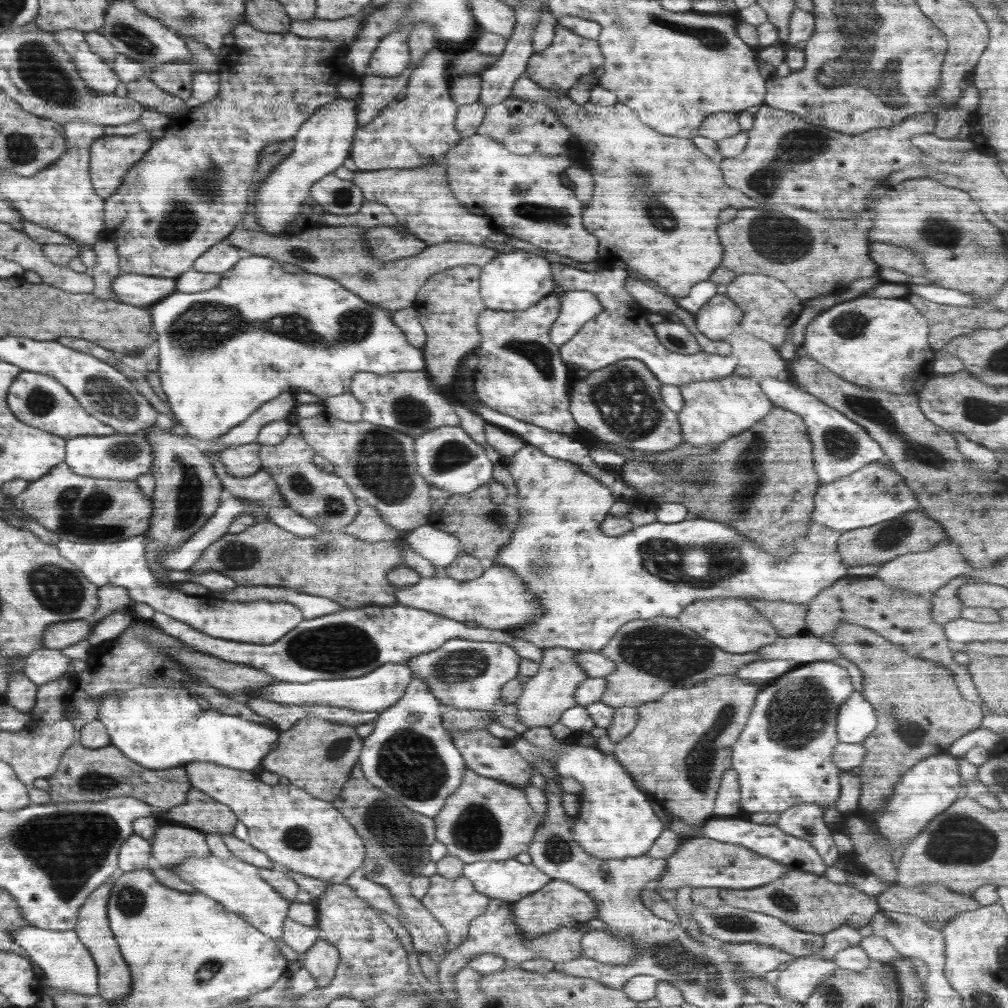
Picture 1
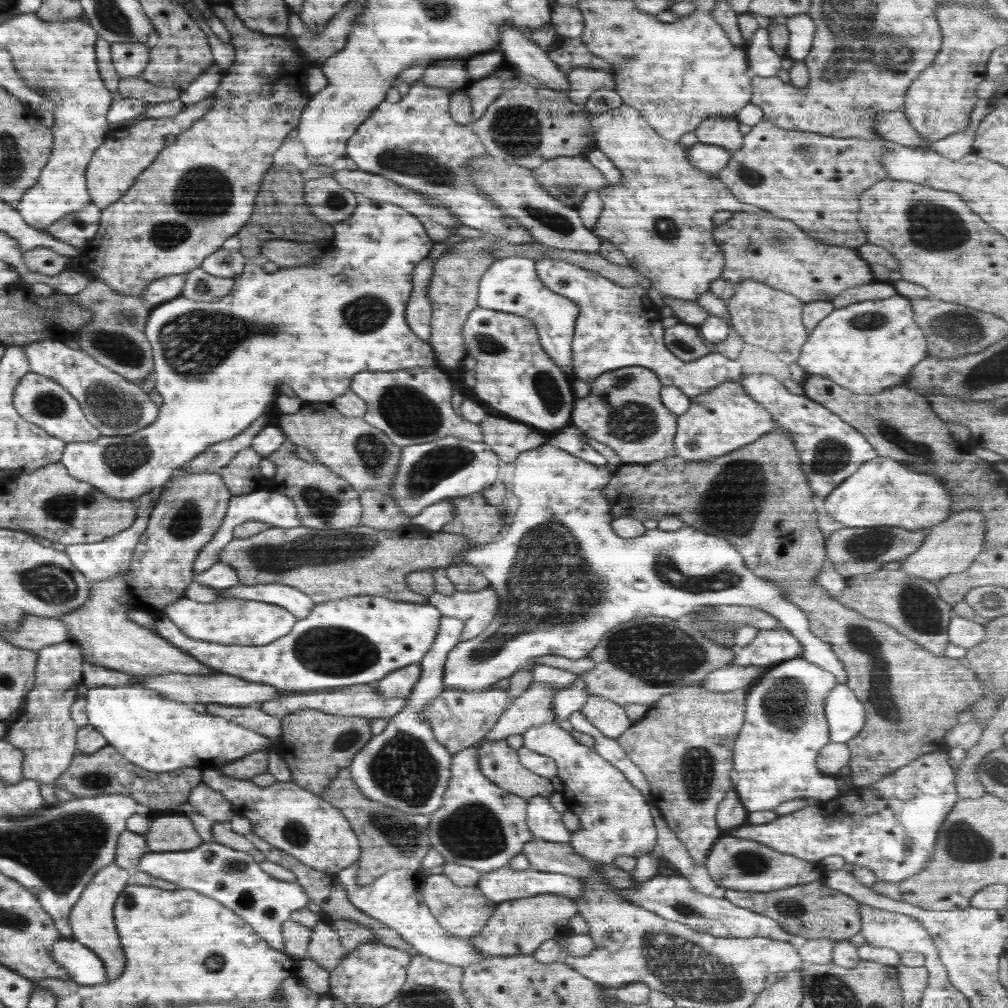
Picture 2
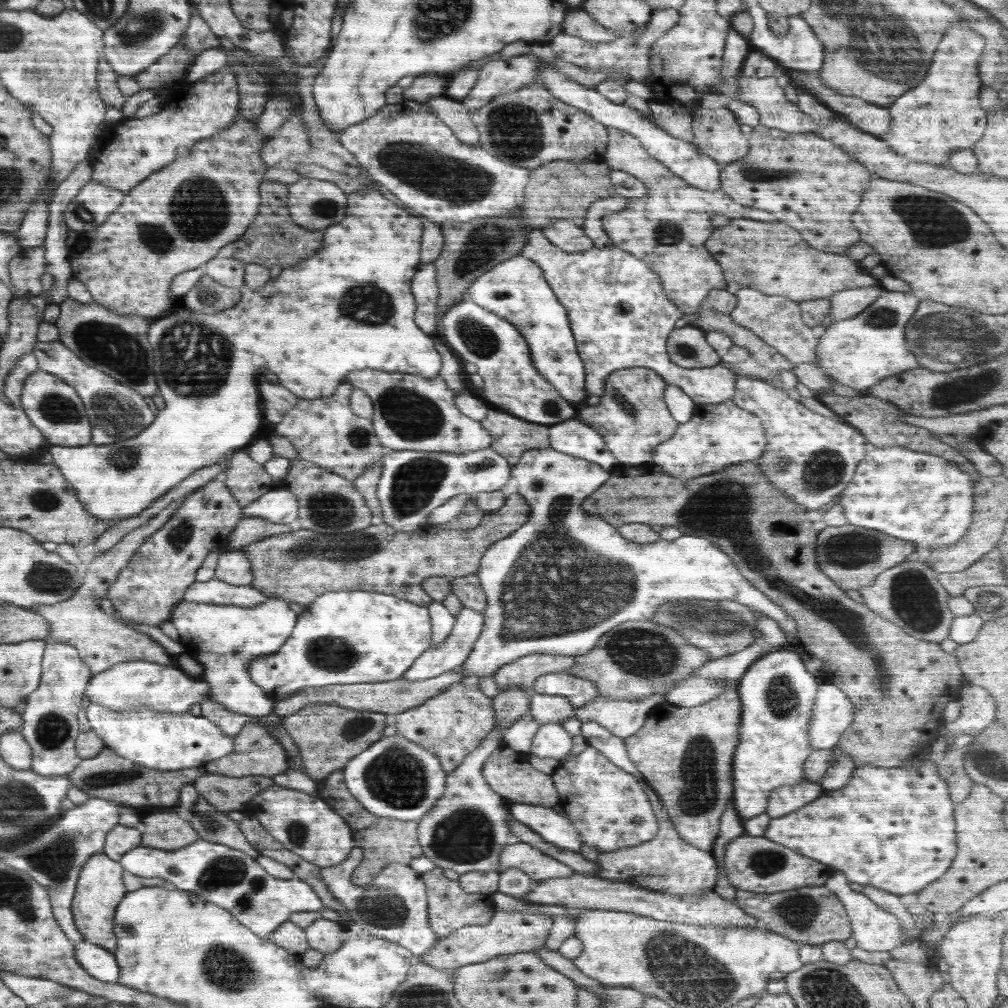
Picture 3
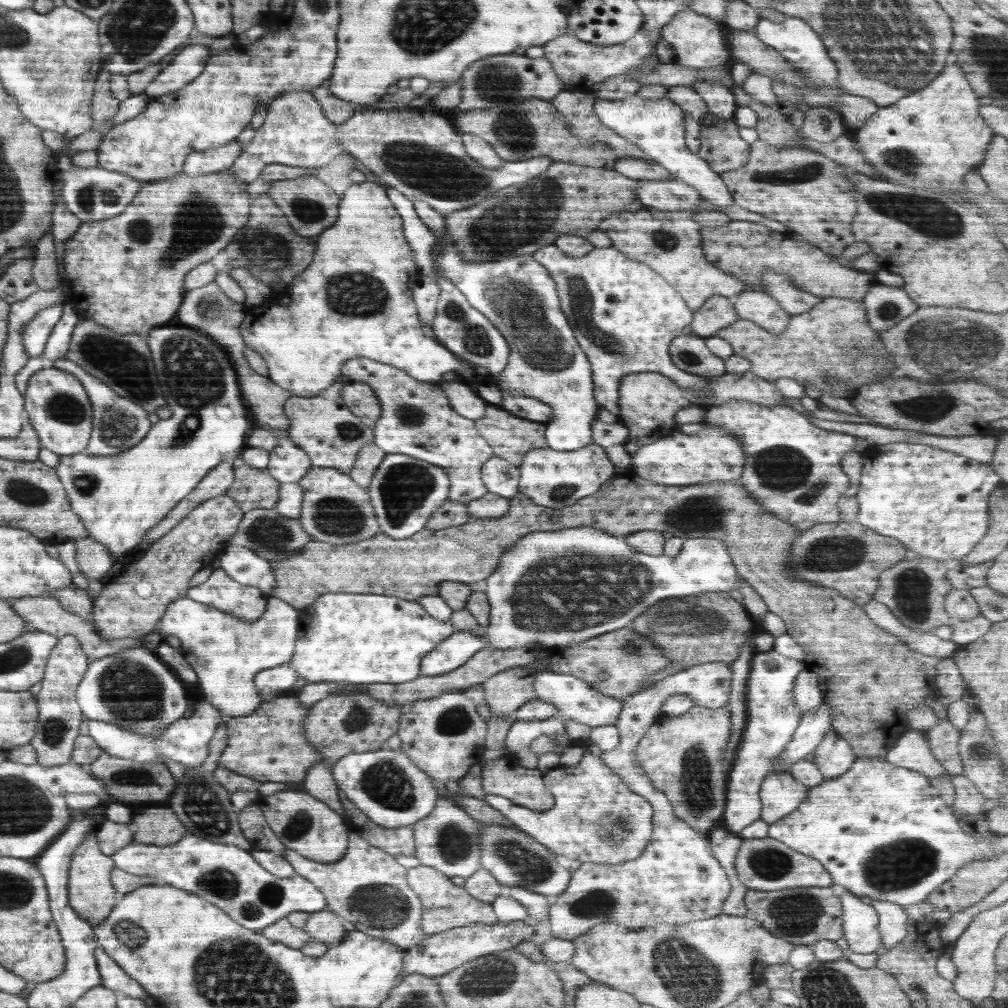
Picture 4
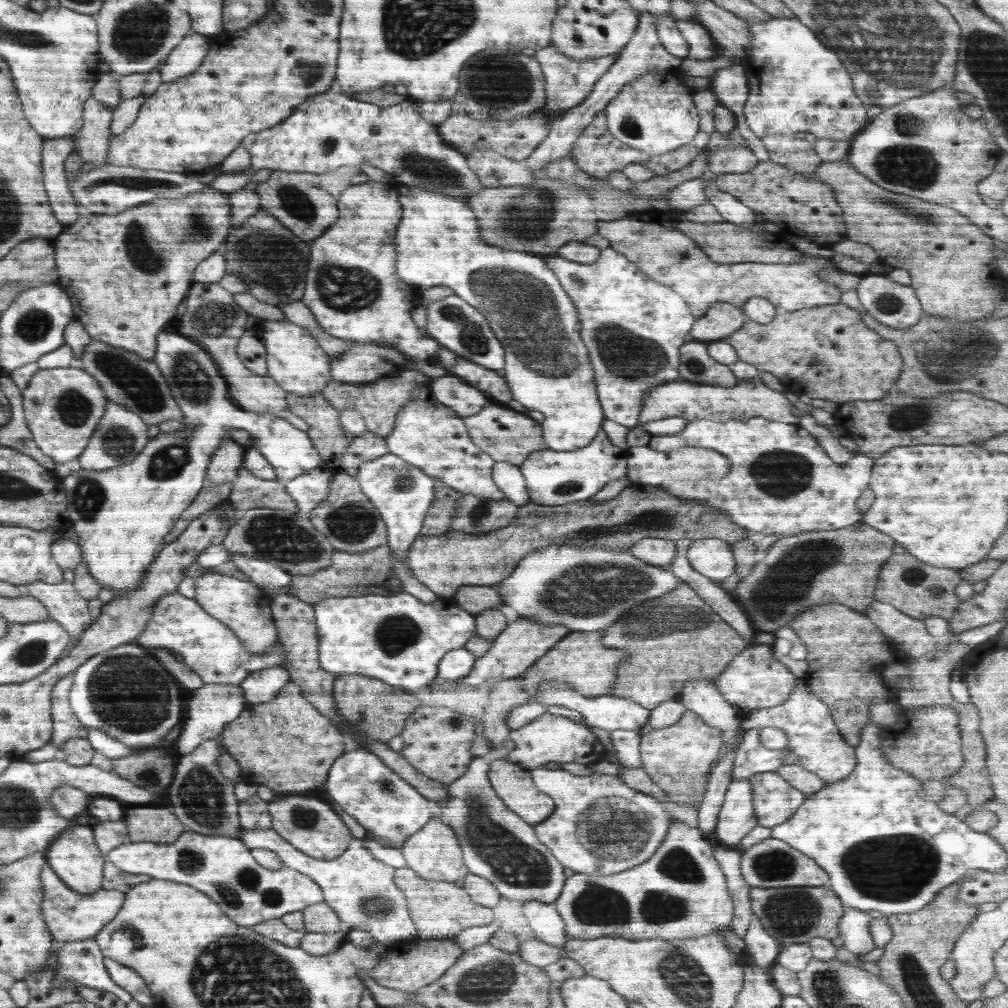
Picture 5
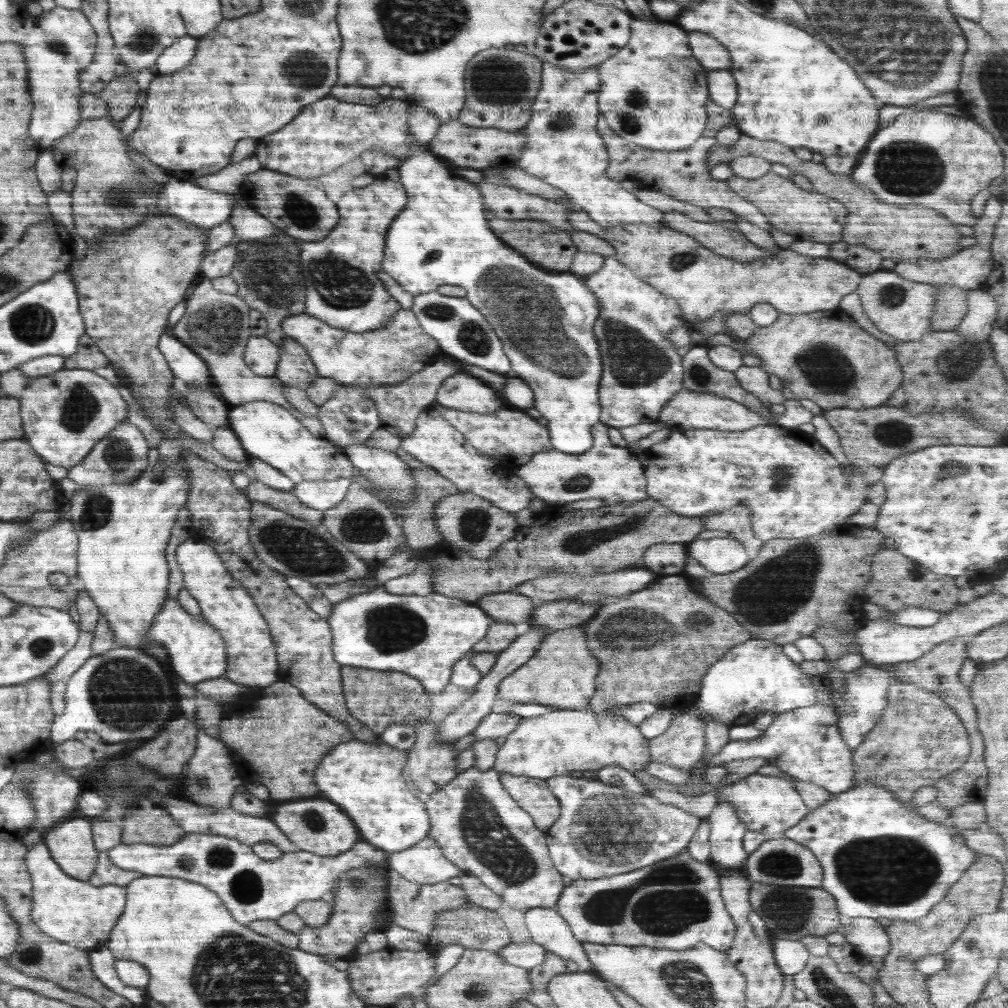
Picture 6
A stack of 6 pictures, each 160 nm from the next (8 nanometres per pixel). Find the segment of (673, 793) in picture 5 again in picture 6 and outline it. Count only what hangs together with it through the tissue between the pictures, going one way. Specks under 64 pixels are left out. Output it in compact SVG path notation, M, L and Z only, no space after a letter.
M676 714L668 730L648 741L651 760L692 772L705 751L705 724L694 714Z

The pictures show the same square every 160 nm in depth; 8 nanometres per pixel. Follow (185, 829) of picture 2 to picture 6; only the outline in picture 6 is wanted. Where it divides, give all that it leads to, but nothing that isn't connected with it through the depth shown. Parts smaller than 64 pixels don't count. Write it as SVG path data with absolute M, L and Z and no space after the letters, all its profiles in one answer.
M164 808L136 810L136 814L124 817L121 842L152 843L153 845L171 845L178 842L187 832L168 814Z

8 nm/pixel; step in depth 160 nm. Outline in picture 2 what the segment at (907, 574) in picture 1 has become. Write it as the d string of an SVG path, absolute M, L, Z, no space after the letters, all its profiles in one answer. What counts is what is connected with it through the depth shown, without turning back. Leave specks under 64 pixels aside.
M967 508L950 515L946 521L928 530L926 538L916 552L901 560L899 570L910 576L929 580L936 584L949 574L964 572L983 551L985 537L985 518L979 508Z

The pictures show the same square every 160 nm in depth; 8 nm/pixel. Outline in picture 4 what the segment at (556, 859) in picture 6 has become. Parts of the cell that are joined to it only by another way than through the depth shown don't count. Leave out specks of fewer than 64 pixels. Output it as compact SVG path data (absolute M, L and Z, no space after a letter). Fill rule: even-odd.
M801 671L794 681L792 704L800 710L800 715L808 714L824 702L818 676L814 671ZM834 730L824 735L813 753L814 764L825 781L842 777L857 759L850 744ZM590 742L589 746L585 746L582 759L576 766L558 766L542 776L542 782L555 798L555 805L549 811L536 812L526 807L514 809L508 799L491 794L486 794L486 804L499 810L517 828L560 856L578 859L582 863L606 865L619 865L621 862L634 860L643 853L644 848L651 841L653 808L648 801L632 792L618 774L614 774L608 766L604 766L602 753L602 749Z

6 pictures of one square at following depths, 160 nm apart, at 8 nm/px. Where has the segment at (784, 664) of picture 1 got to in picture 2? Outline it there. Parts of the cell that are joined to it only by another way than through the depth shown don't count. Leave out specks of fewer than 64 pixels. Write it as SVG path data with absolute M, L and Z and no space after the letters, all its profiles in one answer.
M724 666L704 679L700 686L708 692L730 692L739 688L748 689L766 672L764 666Z

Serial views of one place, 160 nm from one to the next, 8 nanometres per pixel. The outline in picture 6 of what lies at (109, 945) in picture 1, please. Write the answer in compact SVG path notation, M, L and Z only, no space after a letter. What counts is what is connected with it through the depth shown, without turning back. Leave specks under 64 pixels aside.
M76 815L48 828L45 845L62 872L87 882L95 872L99 851L94 841L94 825L90 819Z

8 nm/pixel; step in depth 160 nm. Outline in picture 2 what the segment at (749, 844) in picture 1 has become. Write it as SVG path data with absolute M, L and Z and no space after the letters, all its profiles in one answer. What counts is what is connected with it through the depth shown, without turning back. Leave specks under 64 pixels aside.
M932 751L920 755L920 758L908 763L906 767L891 772L870 786L854 788L854 791L840 793L825 803L816 803L787 815L777 815L772 822L766 824L746 823L737 826L735 829L723 831L722 836L755 840L778 852L791 854L808 862L823 862L828 855L840 855L848 864L870 870L879 880L898 884L919 873L929 864L938 829L960 799L952 766L947 751Z

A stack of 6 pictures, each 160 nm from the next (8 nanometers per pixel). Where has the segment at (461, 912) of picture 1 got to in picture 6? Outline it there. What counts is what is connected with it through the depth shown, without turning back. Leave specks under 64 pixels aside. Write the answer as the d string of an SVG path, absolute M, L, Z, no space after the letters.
M388 869L387 881L388 908L392 913L393 924L425 935L431 934L433 926L435 926L435 918L440 913L466 907L470 903L464 889L450 884L449 881L418 884L406 880L394 869Z

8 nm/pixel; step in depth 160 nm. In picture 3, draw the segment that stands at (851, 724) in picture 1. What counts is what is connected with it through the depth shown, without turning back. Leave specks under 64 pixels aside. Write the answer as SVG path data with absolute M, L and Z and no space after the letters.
M820 682L809 724L813 750L837 746L842 733L853 724L855 712L852 702L838 685Z

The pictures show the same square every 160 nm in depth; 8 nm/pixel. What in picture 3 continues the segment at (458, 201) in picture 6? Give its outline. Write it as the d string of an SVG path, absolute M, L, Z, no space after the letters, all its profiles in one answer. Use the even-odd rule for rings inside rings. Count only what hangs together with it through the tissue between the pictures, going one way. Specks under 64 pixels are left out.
M516 255L481 274L468 287L467 298L511 322L525 338L533 365L576 410L585 406L585 368L577 351L567 310L546 283L543 270L524 255ZM566 419L562 424L548 427L549 447L570 456L585 458L598 466L613 469L615 456L605 450L602 436L577 419Z

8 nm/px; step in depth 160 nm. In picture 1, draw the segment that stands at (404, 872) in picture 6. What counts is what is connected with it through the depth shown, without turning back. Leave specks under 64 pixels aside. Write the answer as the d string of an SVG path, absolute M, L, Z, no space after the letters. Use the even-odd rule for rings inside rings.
M548 648L542 652L542 662L539 664L539 672L534 674L523 686L522 695L520 699L514 704L516 706L516 715L518 720L530 727L552 727L559 722L560 715L562 715L568 708L576 706L574 694L580 683L589 677L580 670L580 666L576 666L574 657L577 652L572 650L564 650L564 648ZM464 766L464 777L458 790L446 798L442 810L434 818L436 841L446 845L448 854L458 857L465 864L505 861L527 852L541 822L536 818L534 809L528 802L525 789L494 779L482 778Z

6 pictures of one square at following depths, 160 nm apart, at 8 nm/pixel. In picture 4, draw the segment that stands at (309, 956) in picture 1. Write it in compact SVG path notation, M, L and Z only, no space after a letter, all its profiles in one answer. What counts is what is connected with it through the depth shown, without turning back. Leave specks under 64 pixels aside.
M320 910L309 914L308 922L304 925L304 932L314 940L333 945L339 942L346 934L343 918L334 912Z

